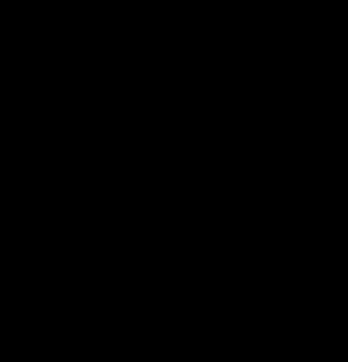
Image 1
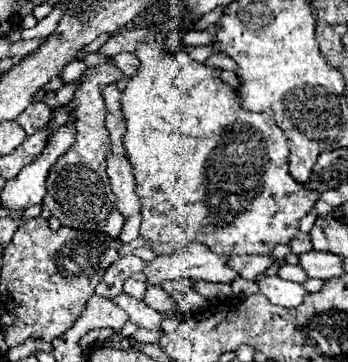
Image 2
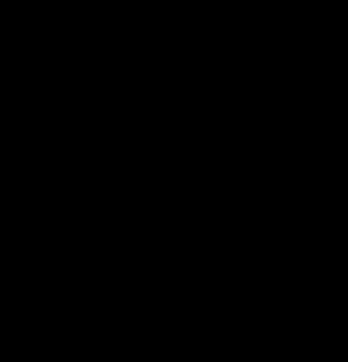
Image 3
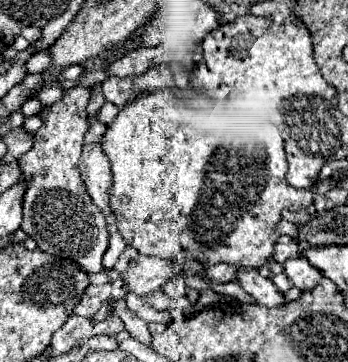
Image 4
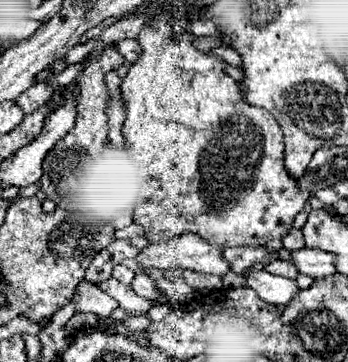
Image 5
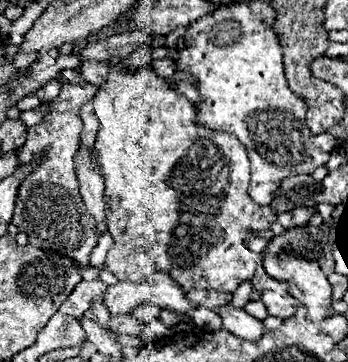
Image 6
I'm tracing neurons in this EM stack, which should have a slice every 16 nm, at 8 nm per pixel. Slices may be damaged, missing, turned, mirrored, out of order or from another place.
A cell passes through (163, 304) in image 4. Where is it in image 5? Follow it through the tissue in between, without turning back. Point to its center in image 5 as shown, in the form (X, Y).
(144, 286)

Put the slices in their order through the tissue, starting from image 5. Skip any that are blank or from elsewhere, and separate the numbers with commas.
5, 2, 6, 4

